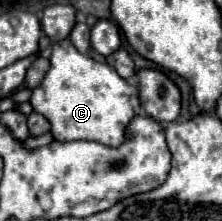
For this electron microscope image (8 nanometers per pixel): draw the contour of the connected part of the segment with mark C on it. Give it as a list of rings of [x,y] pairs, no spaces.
[[[70,40],[52,44],[50,70],[42,84],[32,88],[30,104],[36,114],[42,114],[50,122],[50,134],[56,142],[92,140],[108,148],[118,148],[128,140],[126,128],[130,120],[142,112],[138,90],[108,64],[80,54]]]

